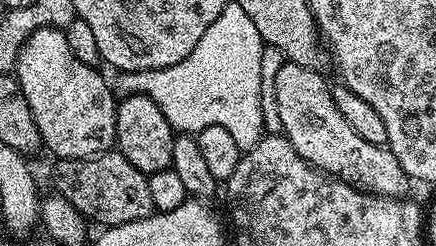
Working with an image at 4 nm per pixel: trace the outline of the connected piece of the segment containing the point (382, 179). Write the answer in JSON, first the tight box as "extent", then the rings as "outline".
{"extent":[274,62,410,197],"outline":[[[287,62],[278,71],[278,76],[274,80],[274,95],[278,102],[279,117],[282,118],[283,135],[287,136],[288,141],[294,146],[294,150],[298,150],[301,158],[310,166],[317,168],[319,172],[325,172],[327,176],[335,176],[343,184],[351,184],[353,188],[374,192],[377,196],[407,197],[410,177],[404,173],[398,158],[387,146],[366,142],[366,138],[361,138],[350,127],[350,122],[346,122],[346,118],[342,118],[342,110],[338,110],[332,97],[329,81],[324,81],[324,74],[323,71],[314,68]]]}

